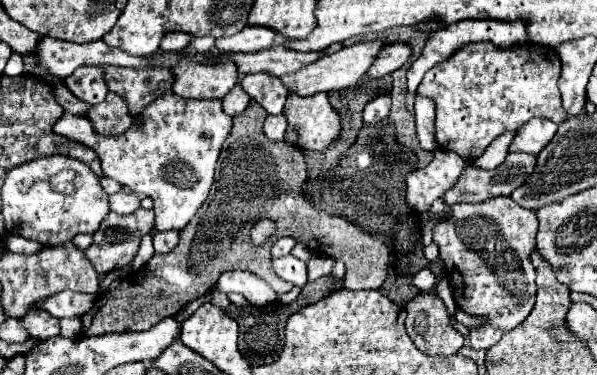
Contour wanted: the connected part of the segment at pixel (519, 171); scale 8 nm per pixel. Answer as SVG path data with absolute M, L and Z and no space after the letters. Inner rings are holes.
M522 152L522 154L508 154L506 160L494 170L480 170L480 168L474 168L474 166L466 166L462 176L454 184L454 188L450 188L442 196L444 204L448 204L448 206L460 204L460 202L476 204L476 202L484 202L484 200L494 198L494 196L510 196L516 188L520 188L532 176L534 168L536 168L536 156L534 154L526 154L526 152Z

